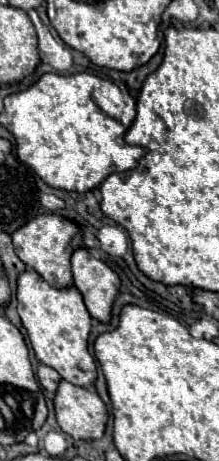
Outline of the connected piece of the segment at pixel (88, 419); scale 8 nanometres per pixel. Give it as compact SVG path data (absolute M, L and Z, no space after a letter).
M61 381L55 393L55 415L59 427L73 439L101 439L107 427L107 407L101 397L77 387L69 381Z

